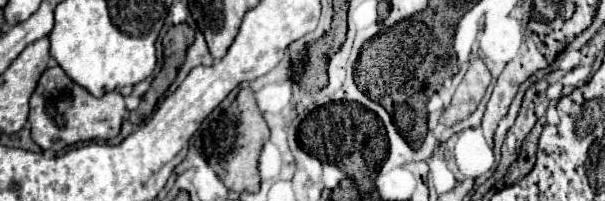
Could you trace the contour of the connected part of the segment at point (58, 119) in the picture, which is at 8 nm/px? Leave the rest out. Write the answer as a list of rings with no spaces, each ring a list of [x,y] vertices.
[[[60,66],[48,68],[38,88],[30,98],[30,126],[32,126],[32,140],[42,150],[62,152],[68,146],[88,140],[110,140],[120,134],[122,122],[126,118],[126,106],[120,92],[108,92],[102,98],[92,96],[88,90],[72,82]]]

